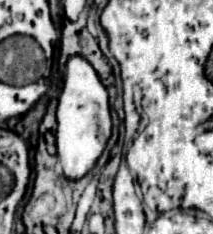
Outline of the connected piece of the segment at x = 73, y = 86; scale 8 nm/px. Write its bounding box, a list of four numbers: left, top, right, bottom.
[57,55,111,179]

